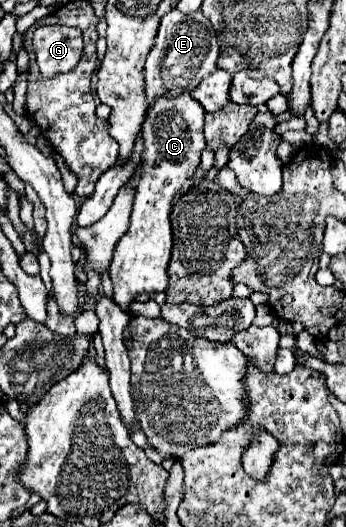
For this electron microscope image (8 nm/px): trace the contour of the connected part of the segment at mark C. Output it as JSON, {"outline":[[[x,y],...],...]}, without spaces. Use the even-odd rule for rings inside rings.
{"outline":[[[181,94],[177,98],[167,98],[167,96],[159,96],[155,98],[153,106],[147,110],[145,122],[143,122],[143,152],[141,152],[141,180],[137,184],[137,194],[135,194],[135,202],[133,202],[133,212],[131,212],[131,224],[127,230],[127,236],[123,236],[123,240],[119,240],[119,244],[115,246],[115,256],[109,268],[109,276],[113,282],[113,300],[119,300],[119,306],[127,312],[129,304],[133,302],[133,296],[137,296],[139,292],[163,292],[167,288],[169,276],[167,276],[167,264],[171,258],[171,244],[173,244],[173,236],[171,236],[171,202],[175,198],[175,194],[181,190],[181,186],[185,184],[187,178],[191,178],[201,162],[201,152],[205,148],[205,140],[203,140],[203,118],[205,118],[205,110],[203,106],[191,98],[191,94]]]}

